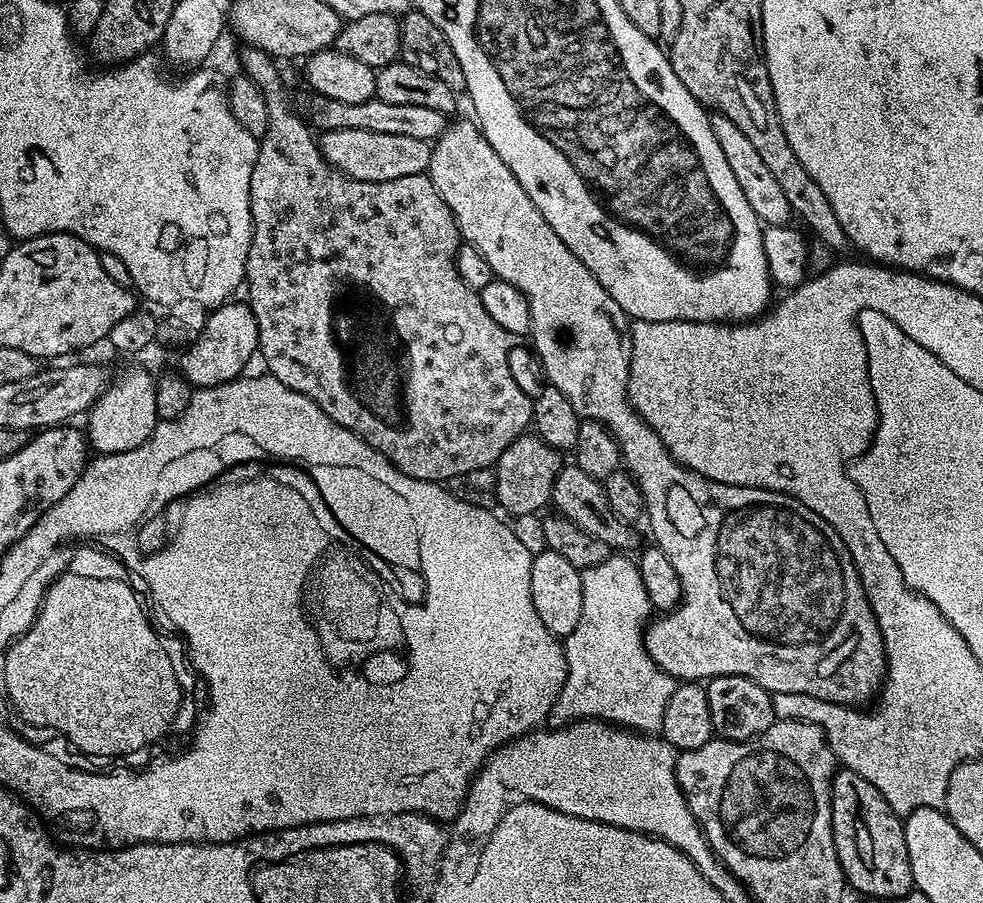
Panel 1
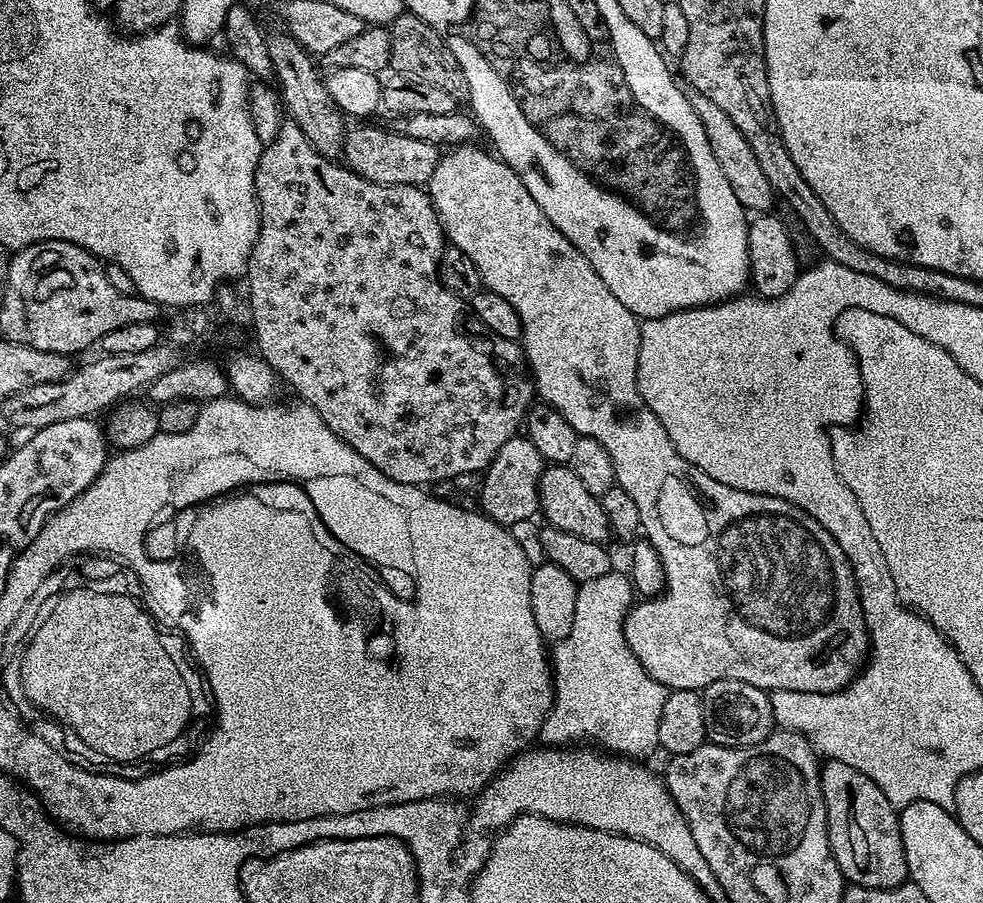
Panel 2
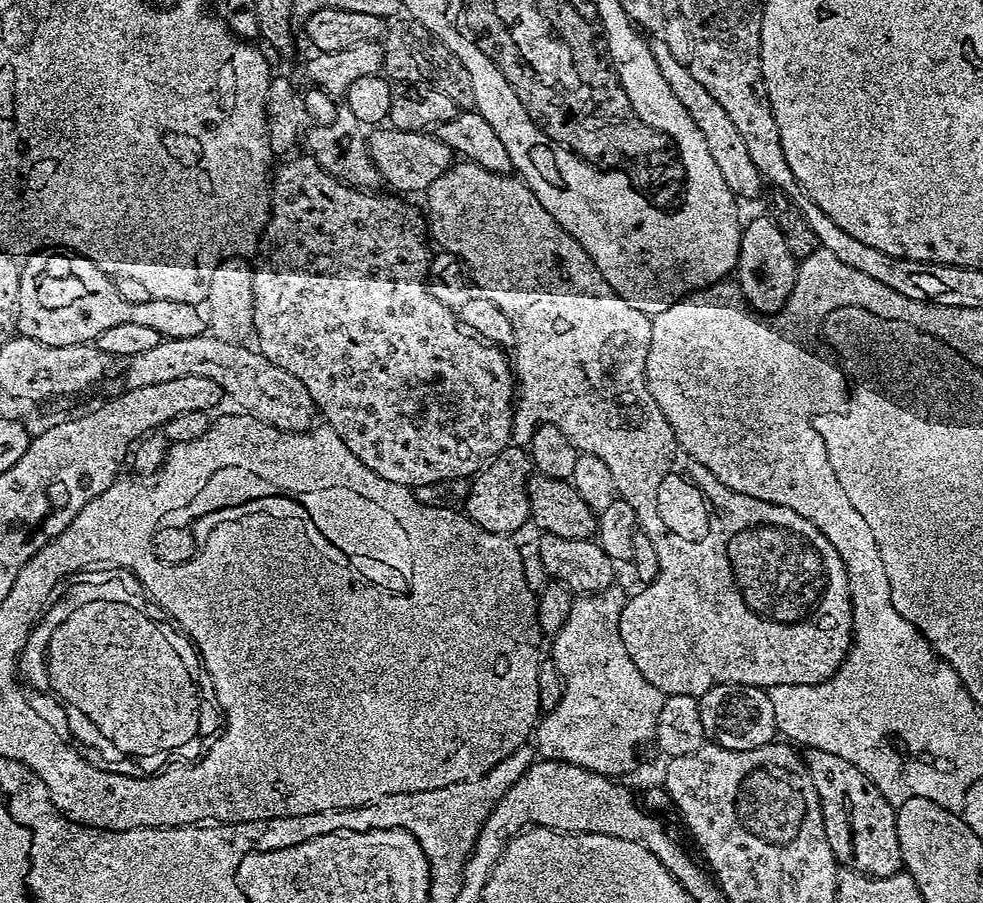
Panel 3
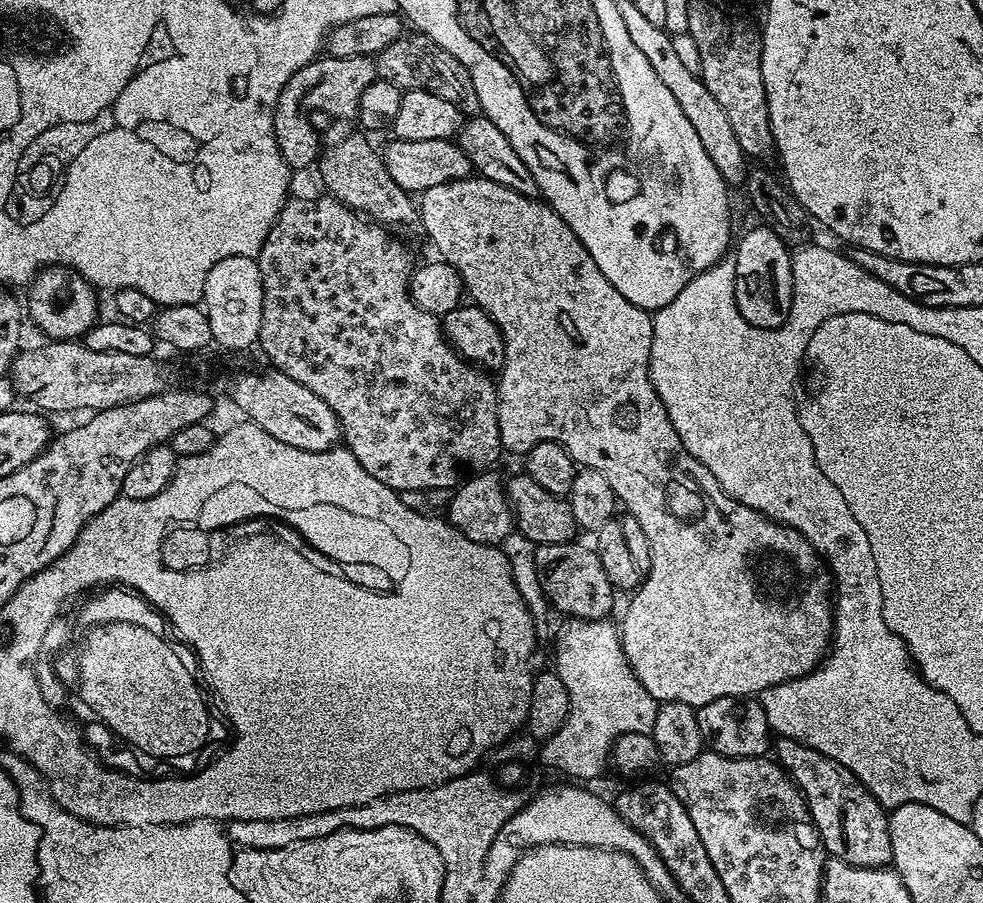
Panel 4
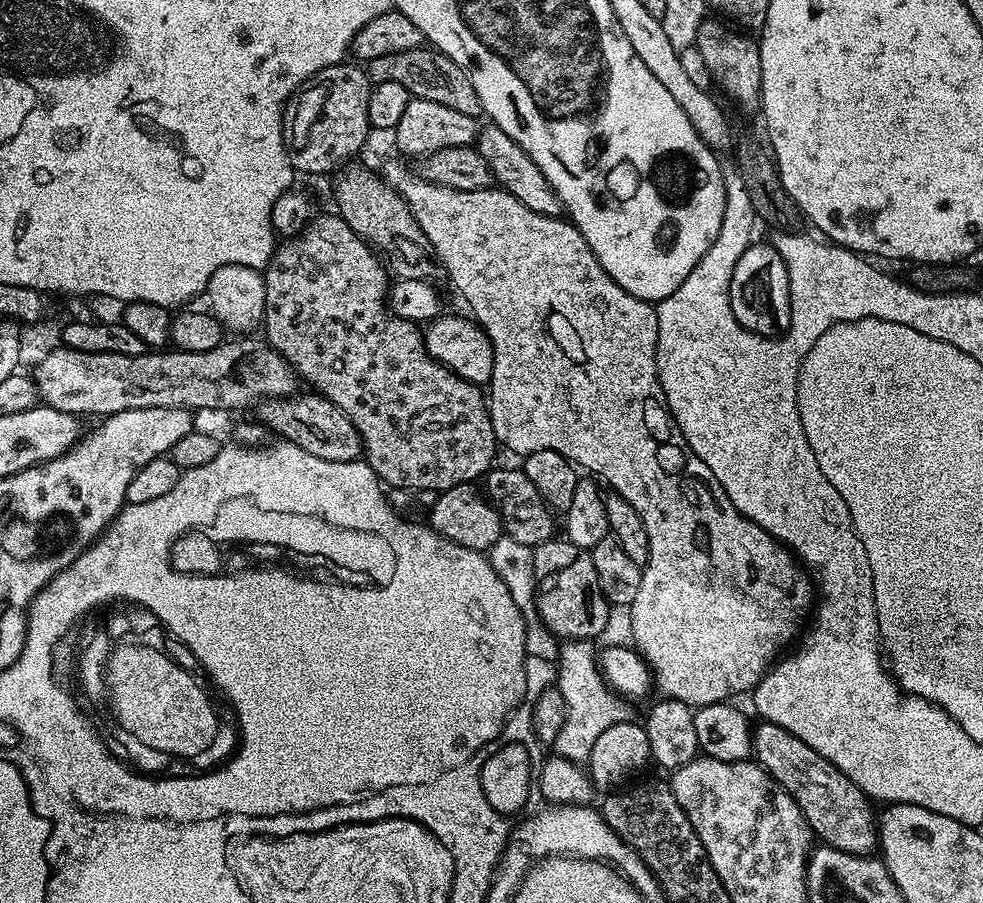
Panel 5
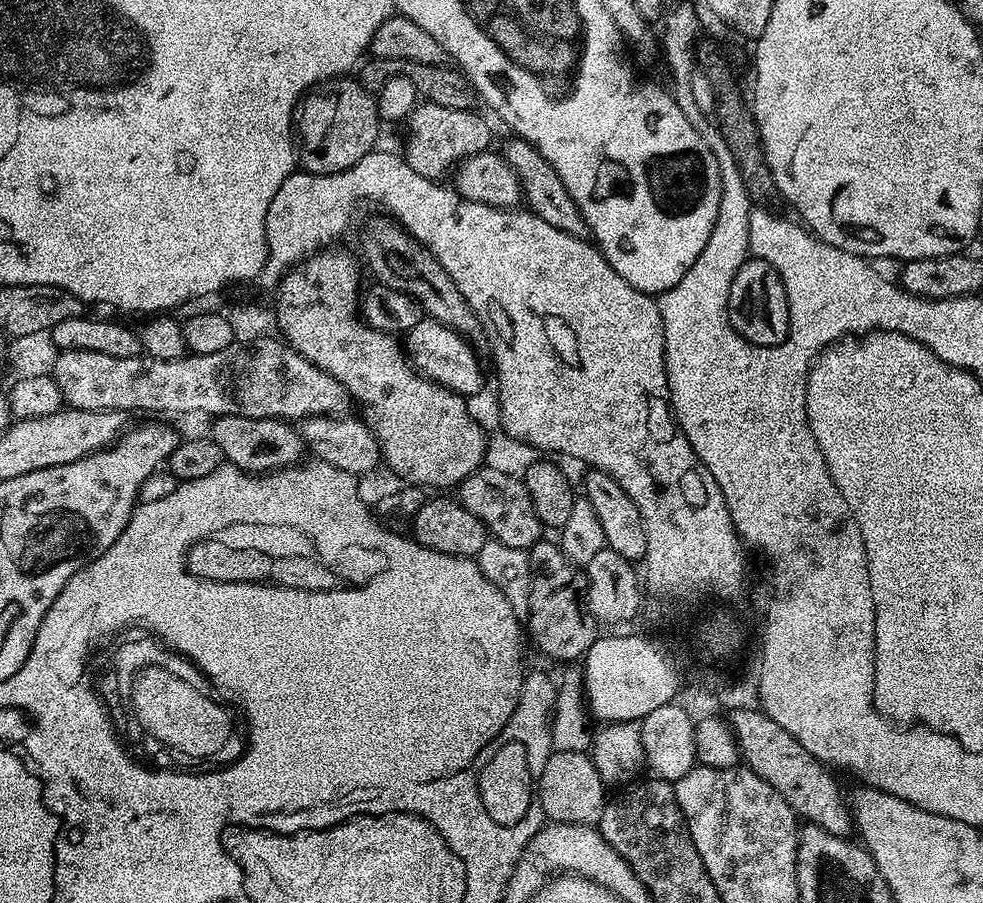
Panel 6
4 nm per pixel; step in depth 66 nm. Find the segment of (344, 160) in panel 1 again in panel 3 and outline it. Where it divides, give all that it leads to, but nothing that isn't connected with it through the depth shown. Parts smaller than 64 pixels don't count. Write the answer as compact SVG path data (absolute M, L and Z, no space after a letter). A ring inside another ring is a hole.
M380 126L375 130L369 131L367 138L368 153L374 162L374 166L378 168L381 181L385 185L389 184L392 187L389 189L395 190L400 194L408 194L404 192L427 193L428 188L434 182L434 178L446 174L446 170L451 168L454 163L454 154L450 150L450 146L446 146L435 134L429 134L427 131L403 132L391 126Z

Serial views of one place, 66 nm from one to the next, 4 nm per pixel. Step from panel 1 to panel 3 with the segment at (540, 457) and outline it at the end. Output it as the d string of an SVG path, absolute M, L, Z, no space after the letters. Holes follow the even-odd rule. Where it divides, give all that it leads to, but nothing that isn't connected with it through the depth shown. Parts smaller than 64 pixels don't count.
M520 446L503 448L495 458L489 460L475 476L471 477L468 485L468 497L464 499L462 508L468 519L473 520L482 530L490 530L490 534L502 534L511 537L518 526L529 523L530 498L528 497L528 478L533 475L532 457Z

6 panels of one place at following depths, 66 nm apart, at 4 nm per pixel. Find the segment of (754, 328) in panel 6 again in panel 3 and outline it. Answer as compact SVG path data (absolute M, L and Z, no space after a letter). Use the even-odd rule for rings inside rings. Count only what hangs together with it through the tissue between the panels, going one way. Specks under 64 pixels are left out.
M769 215L758 216L743 225L736 281L743 292L744 299L754 312L769 316L776 315L784 308L793 292L797 263L793 254L787 249L780 227Z

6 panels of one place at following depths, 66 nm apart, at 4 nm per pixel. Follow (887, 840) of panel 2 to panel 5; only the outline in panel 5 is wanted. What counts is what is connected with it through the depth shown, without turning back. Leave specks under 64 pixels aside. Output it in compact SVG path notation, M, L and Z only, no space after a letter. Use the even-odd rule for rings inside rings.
M760 722L755 725L752 733L752 750L755 763L765 768L798 802L806 822L817 837L820 836L829 848L837 848L855 856L871 853L878 844L878 816L872 807L873 801L838 770L818 750L810 750L802 738L794 738L790 730L782 730L782 726ZM872 848L872 849L871 849Z

